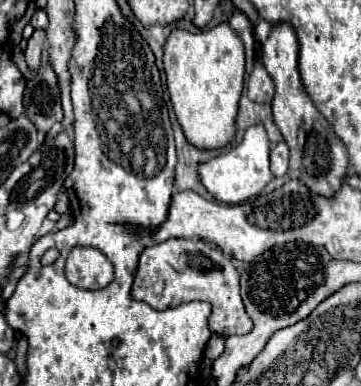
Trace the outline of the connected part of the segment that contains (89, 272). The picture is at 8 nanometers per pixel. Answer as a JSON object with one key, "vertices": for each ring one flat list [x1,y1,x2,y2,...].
{"vertices":[[73,247,65,263,65,277,79,289,103,289,113,281,113,265,99,249]]}

